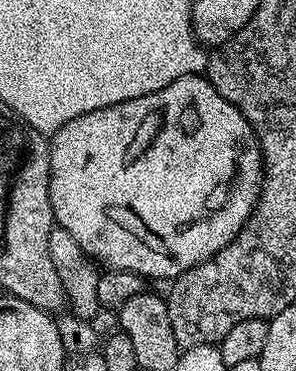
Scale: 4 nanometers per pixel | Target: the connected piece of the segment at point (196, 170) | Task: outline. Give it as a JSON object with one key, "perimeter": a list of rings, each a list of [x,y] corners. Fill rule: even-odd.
{"perimeter":[[[187,75],[178,77],[178,81],[170,81],[166,89],[158,89],[154,93],[146,93],[142,97],[134,97],[130,101],[122,101],[118,105],[110,105],[106,109],[94,109],[85,115],[74,117],[74,121],[66,121],[62,129],[51,136],[50,146],[50,205],[55,226],[66,229],[74,241],[92,260],[105,268],[114,271],[129,271],[139,275],[145,281],[151,279],[176,280],[194,265],[212,259],[222,248],[230,245],[234,237],[246,225],[246,221],[260,200],[260,186],[264,180],[264,158],[260,155],[260,142],[252,131],[252,126],[242,117],[218,89],[204,75]]]}

